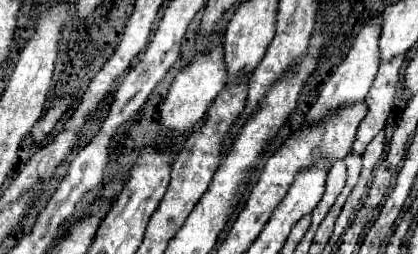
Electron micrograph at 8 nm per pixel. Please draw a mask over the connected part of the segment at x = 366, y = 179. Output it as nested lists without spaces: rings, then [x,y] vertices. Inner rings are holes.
[[[381,132],[379,136],[375,136],[367,144],[367,148],[363,152],[363,172],[361,172],[361,178],[359,178],[359,184],[357,186],[367,188],[367,184],[371,182],[371,174],[373,174],[375,166],[379,164],[381,156],[383,156],[383,150],[385,150],[385,132]]]

